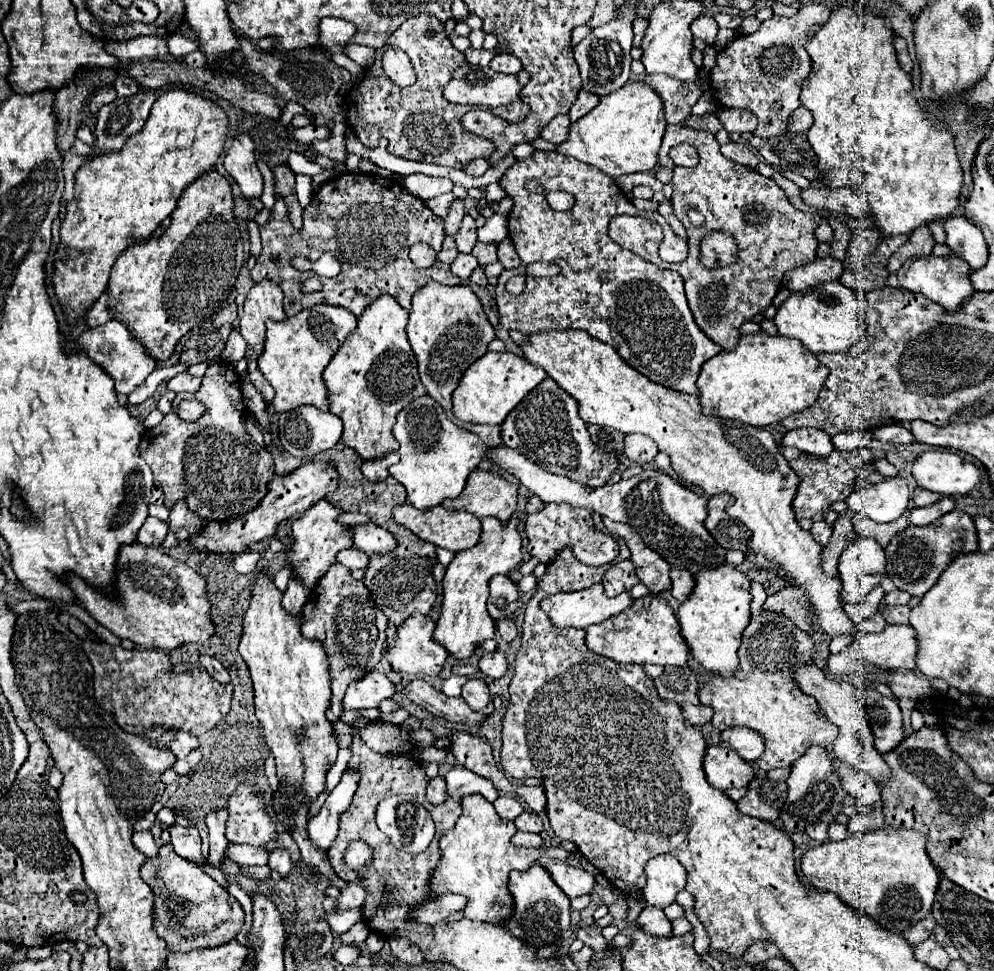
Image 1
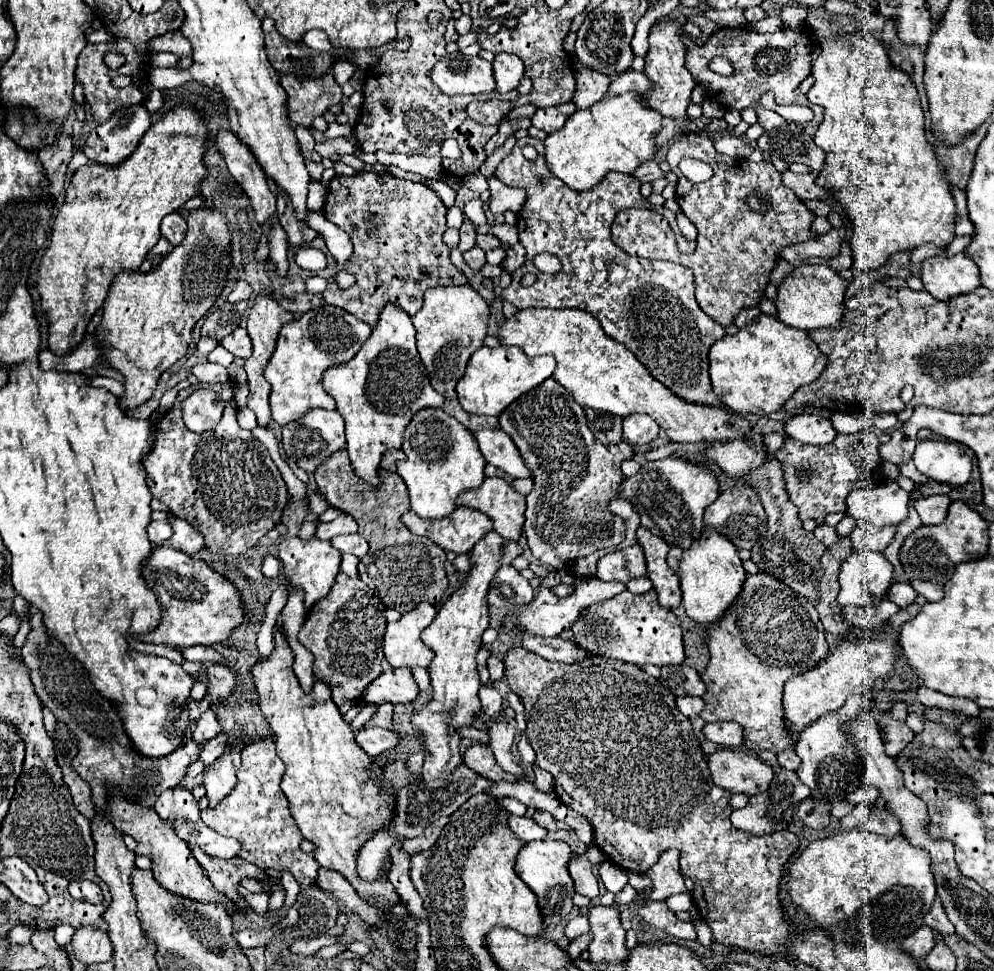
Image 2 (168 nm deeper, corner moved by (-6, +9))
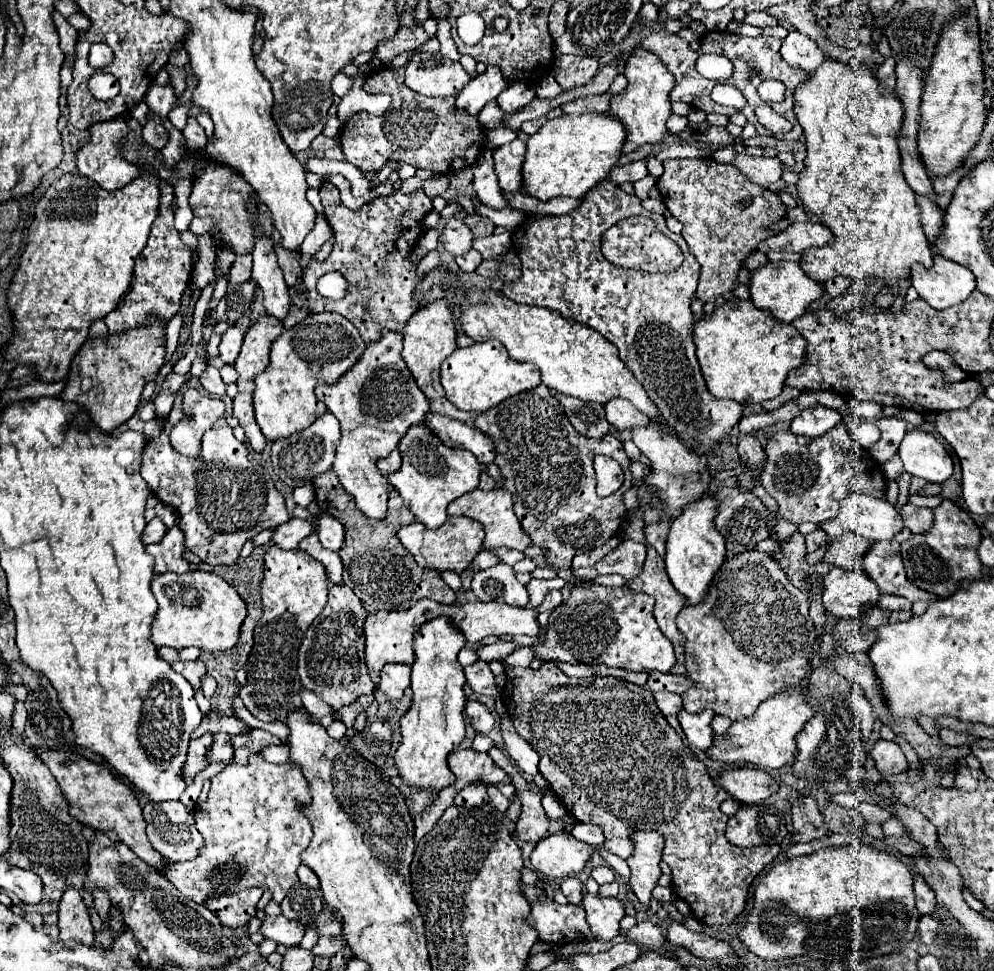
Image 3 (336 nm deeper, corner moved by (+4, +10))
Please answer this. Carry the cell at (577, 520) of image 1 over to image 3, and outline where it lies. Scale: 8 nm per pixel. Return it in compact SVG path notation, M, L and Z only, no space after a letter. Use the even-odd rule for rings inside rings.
M542 383L530 391L512 395L506 401L502 401L500 405L480 413L474 427L494 439L494 443L496 443L496 461L494 463L500 467L500 471L506 479L502 487L506 487L514 495L514 511L522 523L522 529L530 535L532 545L546 549L544 559L548 561L548 565L552 565L554 569L568 569L572 565L574 555L586 553L594 547L600 547L610 537L614 537L618 533L618 529L626 517L622 493L632 487L632 473L630 473L632 461L626 457L622 441L618 441L614 435L606 435L604 439L588 439L588 437L580 435L568 421L556 395ZM594 455L608 455L622 465L624 483L618 491L620 495L610 495L604 499L596 495L596 485L594 485L596 479L594 479L594 467L592 467Z

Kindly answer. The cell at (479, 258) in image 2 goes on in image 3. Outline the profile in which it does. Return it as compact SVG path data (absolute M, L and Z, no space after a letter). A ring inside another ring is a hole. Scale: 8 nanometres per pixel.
M470 249L468 253L464 253L464 255L456 257L458 267L460 267L462 271L466 271L466 273L472 273L472 271L480 265L480 261L482 261L482 257L480 257L480 253L478 253L476 249Z

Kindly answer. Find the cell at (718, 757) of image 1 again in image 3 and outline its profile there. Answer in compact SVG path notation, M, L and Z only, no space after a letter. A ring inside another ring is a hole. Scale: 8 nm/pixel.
M734 767L722 771L714 783L740 803L760 803L778 789L778 783L766 771L756 767Z

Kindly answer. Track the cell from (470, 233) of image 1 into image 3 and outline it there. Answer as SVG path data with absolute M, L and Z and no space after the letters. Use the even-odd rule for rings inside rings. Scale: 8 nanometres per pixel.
M450 217L440 233L440 243L446 247L448 253L462 255L468 253L472 249L472 231L468 229L468 225L458 219L458 217Z

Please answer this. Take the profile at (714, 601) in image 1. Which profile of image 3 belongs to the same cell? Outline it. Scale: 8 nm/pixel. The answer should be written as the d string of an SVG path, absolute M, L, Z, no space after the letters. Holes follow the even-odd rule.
M704 495L702 501L694 501L684 509L684 513L670 525L668 541L666 541L666 573L676 587L676 591L686 599L686 605L696 605L708 593L712 579L720 565L724 563L726 543L724 537L714 527L716 501L710 495Z

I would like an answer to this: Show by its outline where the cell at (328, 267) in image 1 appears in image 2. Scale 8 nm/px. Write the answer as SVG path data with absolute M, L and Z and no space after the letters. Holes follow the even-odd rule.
M308 212L308 226L314 228L324 238L330 254L334 258L338 258L340 264L344 264L346 258L350 258L352 242L344 230L340 230L336 224L326 220L320 212Z

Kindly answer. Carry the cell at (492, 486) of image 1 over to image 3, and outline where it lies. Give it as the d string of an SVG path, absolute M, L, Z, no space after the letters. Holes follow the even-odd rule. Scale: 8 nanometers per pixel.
M474 489L470 493L464 493L462 497L458 497L456 501L452 501L448 505L448 515L464 515L470 519L476 519L484 525L486 529L486 537L484 537L484 547L488 549L498 549L498 547L508 547L508 549L516 549L516 551L524 551L530 545L530 537L526 535L526 531L520 527L520 521L514 513L512 507L512 495L506 489L492 489L492 491L484 491L484 489Z

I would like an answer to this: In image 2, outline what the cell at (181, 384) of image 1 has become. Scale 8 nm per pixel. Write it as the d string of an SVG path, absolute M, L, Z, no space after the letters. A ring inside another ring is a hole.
M200 362L192 368L192 374L202 382L202 384L226 384L228 372L220 364L210 364L210 362Z

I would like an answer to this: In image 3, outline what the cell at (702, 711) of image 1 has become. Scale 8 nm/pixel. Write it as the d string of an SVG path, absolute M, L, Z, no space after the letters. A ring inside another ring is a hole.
M656 693L654 699L664 715L678 715L682 711L682 697L676 693Z

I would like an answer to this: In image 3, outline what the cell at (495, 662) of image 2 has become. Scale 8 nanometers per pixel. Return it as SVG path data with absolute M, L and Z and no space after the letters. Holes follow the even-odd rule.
M476 661L472 663L468 669L464 669L466 673L466 681L472 687L474 693L478 695L488 695L488 697L496 697L496 681L494 681L494 673L490 671L486 661Z

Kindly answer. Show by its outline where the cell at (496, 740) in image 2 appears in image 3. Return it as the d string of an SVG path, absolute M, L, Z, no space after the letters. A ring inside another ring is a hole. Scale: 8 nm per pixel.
M494 745L488 751L488 755L494 759L494 763L500 769L504 769L510 775L512 785L516 787L516 795L522 801L522 815L516 823L514 835L522 841L532 841L532 843L540 841L548 833L548 825L550 825L550 819L541 803L544 793L534 783L524 781L518 767L510 761L510 757L498 745Z

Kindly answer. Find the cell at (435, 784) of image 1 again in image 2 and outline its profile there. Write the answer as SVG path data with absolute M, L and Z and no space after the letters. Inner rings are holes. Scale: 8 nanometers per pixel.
M490 530L478 546L470 552L474 568L470 570L464 586L450 596L450 600L438 610L434 622L422 632L422 642L434 652L434 660L428 668L432 700L412 714L410 722L418 732L418 740L424 746L424 778L444 778L462 762L460 754L460 728L472 726L480 714L478 700L478 674L476 674L476 652L482 646L482 634L488 628L488 586L492 576L502 564L512 564L522 554L518 542L504 540L500 534Z

